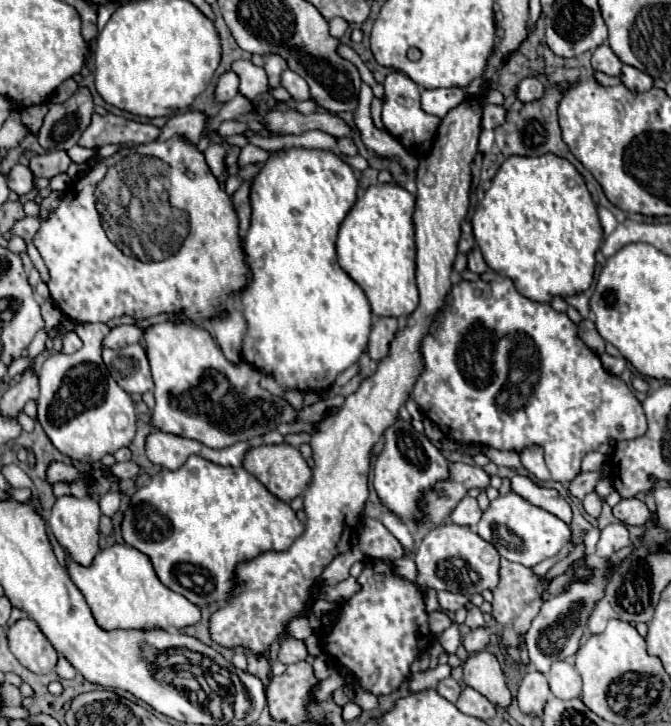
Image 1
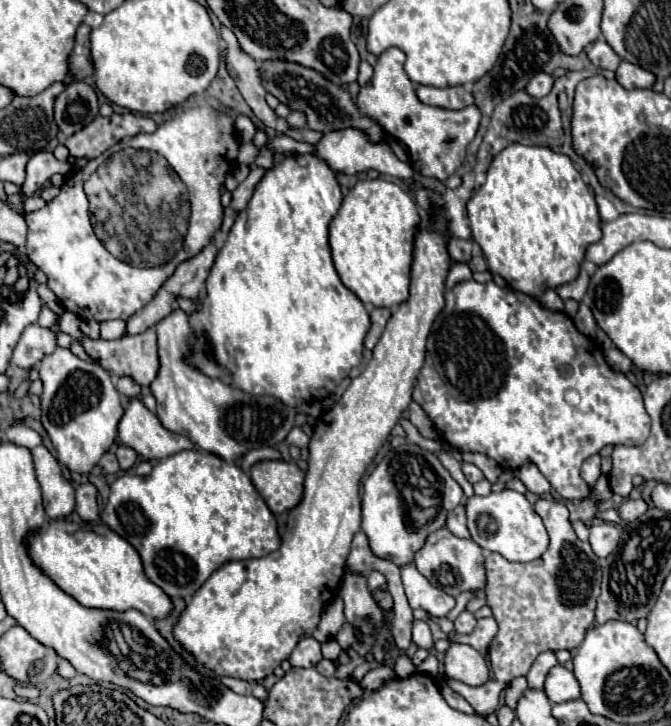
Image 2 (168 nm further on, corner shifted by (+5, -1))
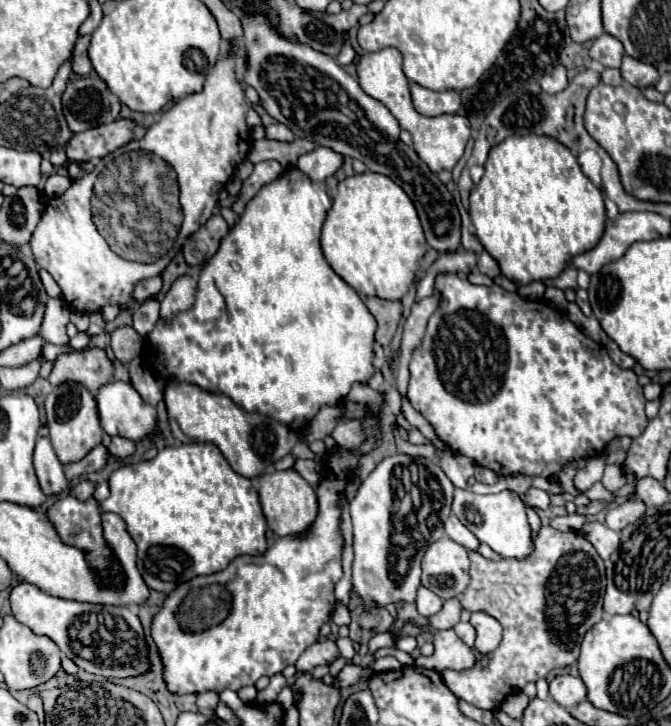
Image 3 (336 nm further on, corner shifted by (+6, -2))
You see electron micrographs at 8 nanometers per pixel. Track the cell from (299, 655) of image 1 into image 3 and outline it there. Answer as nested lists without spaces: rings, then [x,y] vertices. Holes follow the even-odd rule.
[[[322,639],[322,641],[316,641],[314,645],[310,645],[300,655],[300,659],[296,661],[296,669],[298,669],[298,673],[310,673],[316,665],[330,665],[338,657],[340,657],[338,645],[332,639]]]

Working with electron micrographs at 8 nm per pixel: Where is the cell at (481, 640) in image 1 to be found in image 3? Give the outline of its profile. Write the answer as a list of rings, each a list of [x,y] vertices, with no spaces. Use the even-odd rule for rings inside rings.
[[[476,611],[470,617],[470,625],[478,633],[476,635],[476,645],[474,645],[474,649],[478,653],[490,653],[490,651],[494,651],[500,645],[500,641],[502,641],[502,627],[492,615],[488,615],[484,611]]]

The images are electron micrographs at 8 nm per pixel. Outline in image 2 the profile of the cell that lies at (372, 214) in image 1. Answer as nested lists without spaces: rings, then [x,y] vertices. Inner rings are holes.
[[[361,180],[357,182],[343,200],[337,216],[329,224],[329,244],[335,262],[335,270],[341,282],[359,296],[365,306],[371,308],[393,308],[409,298],[409,272],[413,260],[413,236],[419,226],[419,214],[409,194],[391,180]]]

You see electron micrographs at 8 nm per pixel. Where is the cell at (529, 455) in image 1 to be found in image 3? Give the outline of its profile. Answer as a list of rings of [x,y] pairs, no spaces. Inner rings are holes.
[[[528,489],[526,491],[526,501],[534,509],[548,509],[550,507],[550,497],[542,489]]]

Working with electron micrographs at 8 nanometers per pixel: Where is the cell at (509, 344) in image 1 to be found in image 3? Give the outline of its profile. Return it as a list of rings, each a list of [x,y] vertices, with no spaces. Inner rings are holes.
[[[436,275],[436,283],[434,283],[434,293],[440,295],[440,303],[438,309],[432,313],[432,317],[428,319],[428,327],[426,327],[426,335],[422,339],[422,345],[412,353],[412,377],[410,377],[410,385],[408,385],[408,401],[410,405],[422,413],[422,417],[432,425],[434,433],[444,441],[444,445],[448,445],[454,453],[466,455],[470,457],[476,465],[488,467],[498,475],[538,475],[538,477],[550,477],[554,473],[558,473],[568,461],[572,459],[580,459],[580,457],[596,457],[600,455],[606,445],[616,439],[616,437],[638,437],[644,427],[648,425],[648,419],[644,415],[644,395],[642,395],[642,385],[638,383],[638,377],[634,371],[626,371],[620,369],[610,357],[608,351],[604,349],[604,345],[596,343],[594,339],[586,337],[570,319],[564,311],[552,309],[550,305],[546,305],[544,301],[532,301],[532,299],[524,299],[518,293],[510,293],[506,289],[502,289],[500,285],[492,285],[492,287],[484,287],[484,285],[474,285],[470,283],[466,277],[460,275]]]

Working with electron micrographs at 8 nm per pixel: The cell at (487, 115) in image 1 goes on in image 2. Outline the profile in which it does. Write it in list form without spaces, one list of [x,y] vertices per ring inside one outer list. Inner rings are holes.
[[[399,48],[385,50],[377,58],[371,84],[361,88],[357,96],[357,106],[361,106],[361,110],[365,110],[369,118],[377,118],[377,122],[385,126],[385,132],[393,140],[401,140],[407,146],[409,160],[415,172],[425,178],[433,176],[445,182],[461,164],[461,150],[475,138],[481,122],[481,110],[477,106],[467,106],[463,110],[445,110],[421,104],[415,96],[413,82],[403,70],[403,64],[405,54]],[[447,138],[451,142],[447,142]]]

